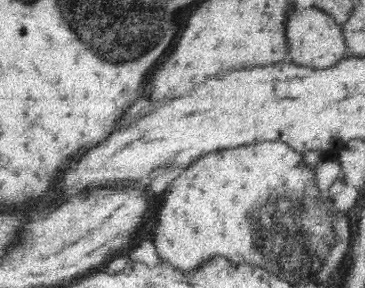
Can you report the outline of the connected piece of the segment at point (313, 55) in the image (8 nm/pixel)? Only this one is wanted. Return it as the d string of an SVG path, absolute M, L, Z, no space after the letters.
M312 5L304 8L304 6L291 6L287 15L285 16L285 35L286 44L288 45L288 56L292 56L292 60L296 64L304 64L304 66L310 66L310 68L330 68L332 64L336 64L342 56L346 56L345 38L343 32L341 32L341 24L338 24L334 17L330 14L313 7Z

